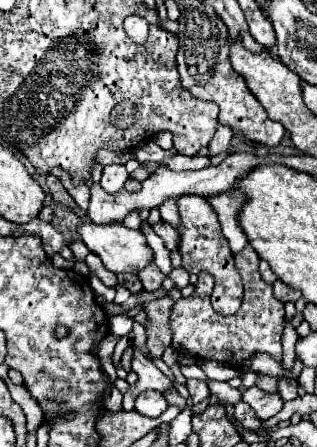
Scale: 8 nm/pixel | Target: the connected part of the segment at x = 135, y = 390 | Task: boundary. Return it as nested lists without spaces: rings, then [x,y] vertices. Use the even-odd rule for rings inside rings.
[[[134,343],[130,347],[132,347],[132,371],[138,375],[138,381],[134,387],[130,387],[124,393],[124,401],[122,401],[124,411],[132,411],[136,395],[146,389],[158,389],[162,393],[172,389],[172,381]]]

